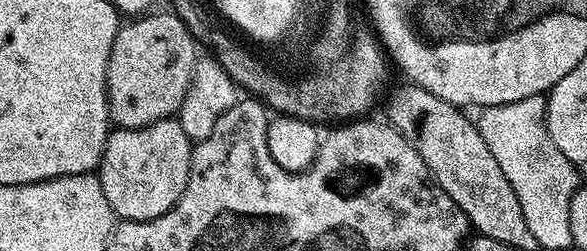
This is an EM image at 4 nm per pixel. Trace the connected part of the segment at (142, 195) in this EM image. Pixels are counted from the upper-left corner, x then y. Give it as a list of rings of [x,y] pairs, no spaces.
[[[176,118],[130,131],[114,130],[105,142],[99,168],[103,197],[107,197],[107,205],[111,205],[114,216],[131,223],[163,217],[185,191],[193,149],[194,144],[187,133],[183,133]]]

